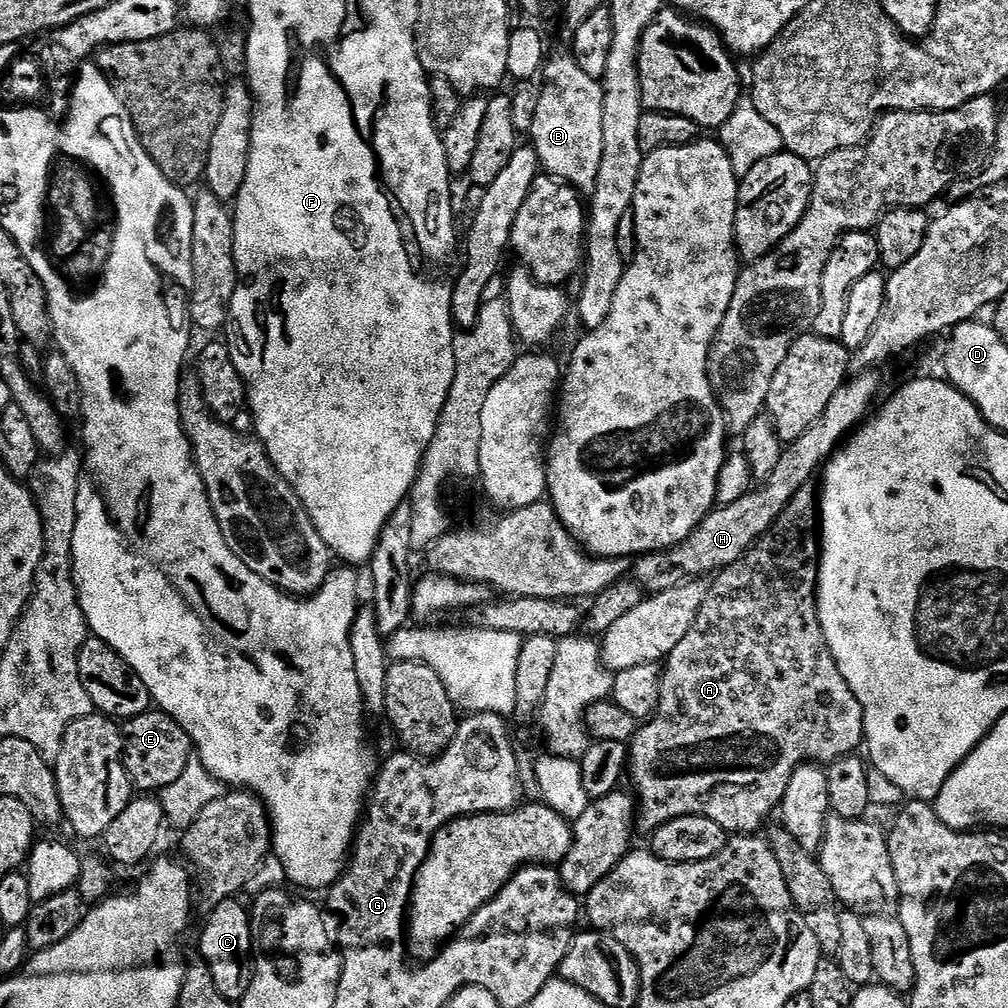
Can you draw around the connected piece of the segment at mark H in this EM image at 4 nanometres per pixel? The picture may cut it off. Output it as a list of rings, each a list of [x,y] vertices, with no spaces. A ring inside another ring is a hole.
[[[876,370],[857,371],[856,377],[853,375],[838,390],[838,394],[830,398],[830,406],[826,406],[822,418],[818,418],[818,422],[814,422],[814,426],[810,426],[810,430],[806,430],[802,438],[791,441],[785,447],[782,458],[778,458],[778,467],[774,474],[770,474],[770,478],[759,487],[749,490],[745,496],[738,498],[738,502],[713,508],[712,513],[692,531],[690,538],[686,538],[678,546],[667,548],[665,552],[653,552],[639,557],[634,564],[635,583],[648,594],[674,590],[693,578],[715,574],[742,559],[749,548],[767,534],[782,510],[786,510],[794,494],[805,488],[809,483],[808,479],[815,472],[817,475],[821,471],[822,465],[837,451],[841,441],[869,415],[868,407],[880,392],[878,373]]]

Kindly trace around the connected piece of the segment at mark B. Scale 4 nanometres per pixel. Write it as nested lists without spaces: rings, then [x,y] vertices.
[[[565,54],[547,61],[542,72],[540,101],[534,113],[530,146],[538,154],[540,167],[547,175],[570,185],[581,194],[590,194],[602,167],[602,98],[604,85],[590,78],[578,66],[575,56]]]

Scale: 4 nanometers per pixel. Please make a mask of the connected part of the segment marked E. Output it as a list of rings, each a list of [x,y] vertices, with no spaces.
[[[149,710],[123,721],[122,731],[124,734],[124,765],[128,771],[128,777],[132,779],[133,789],[139,790],[141,793],[159,794],[164,791],[166,786],[174,786],[174,782],[178,782],[178,778],[182,778],[182,770],[186,770],[186,766],[194,758],[192,740],[186,734],[186,730],[182,726],[178,726],[178,722],[174,722],[174,718],[170,718],[162,711]]]

